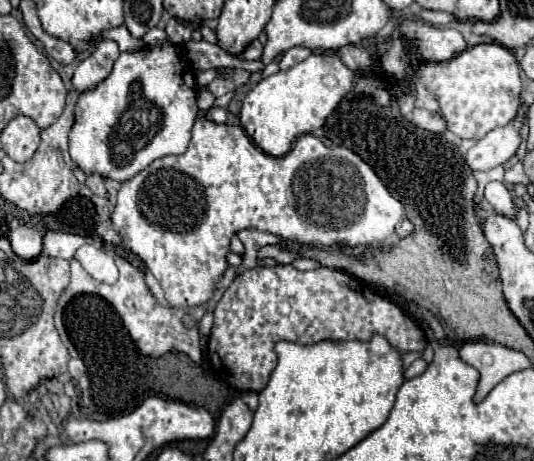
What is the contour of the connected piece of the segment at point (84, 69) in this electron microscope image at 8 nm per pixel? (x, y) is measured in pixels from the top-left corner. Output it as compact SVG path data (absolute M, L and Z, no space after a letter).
M102 40L100 44L96 44L96 50L74 70L74 76L72 76L74 88L80 94L90 88L96 88L112 72L114 60L118 56L120 56L120 50L114 40Z

